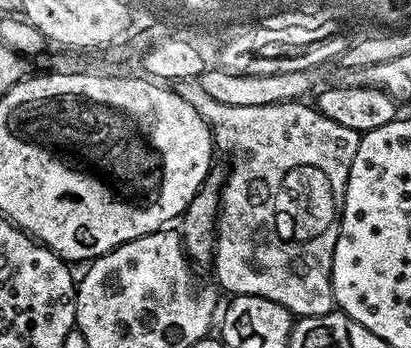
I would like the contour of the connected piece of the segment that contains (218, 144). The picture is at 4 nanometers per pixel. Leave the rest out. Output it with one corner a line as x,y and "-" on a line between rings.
177,80
174,81
173,91
181,98
185,98
185,102
189,102
193,106
193,110
197,110
197,114
201,114
201,118
211,128
213,144
216,149
219,148
225,155
231,156
231,173
227,176
227,181
222,181
221,195
219,198
219,217
215,219
215,255
213,257
213,269
215,268
215,276
219,279
218,287
225,291
231,292
232,297
237,296
260,296
261,298
269,298
273,302
277,302
281,306
285,306
291,311
292,317
301,316
324,316
329,314
336,307
335,295
333,294
333,286
331,285
331,267
333,266
333,250
337,246
337,238
339,237
339,218
341,215
341,201
345,190
347,189
347,179
349,178
349,170
353,166
353,158
357,154
357,146
359,145
359,137
361,135
357,130
349,130
349,126
341,126
341,122
333,122
333,118
325,118
325,114
321,114
318,107
307,105
307,102
298,100
287,100
284,104
270,104
269,106
225,106
225,102
217,102
215,98
209,98
209,94
205,94
205,90
201,90
201,86
195,80

